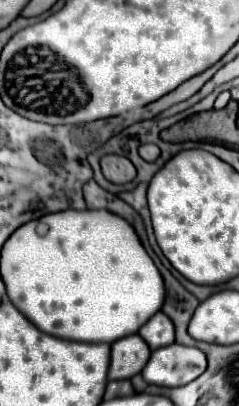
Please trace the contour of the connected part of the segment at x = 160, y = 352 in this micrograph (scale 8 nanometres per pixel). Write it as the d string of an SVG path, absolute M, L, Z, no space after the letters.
M173 343L169 347L155 349L141 375L153 385L181 387L203 375L205 369L207 357L201 349Z

